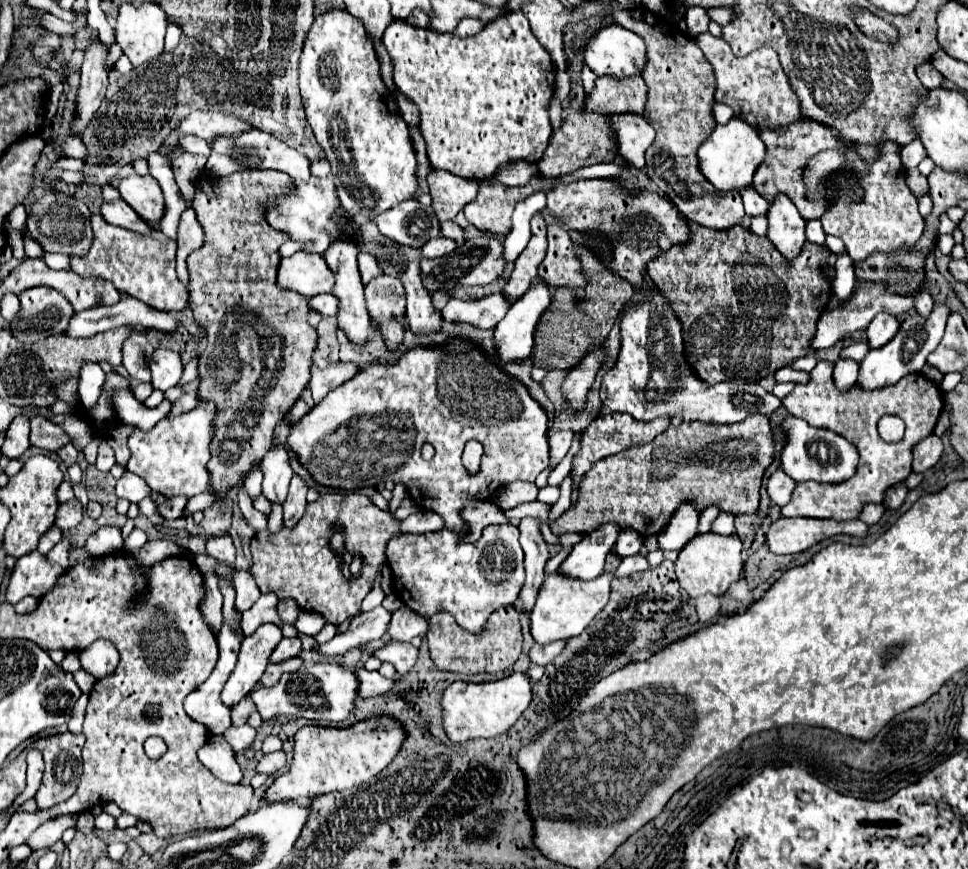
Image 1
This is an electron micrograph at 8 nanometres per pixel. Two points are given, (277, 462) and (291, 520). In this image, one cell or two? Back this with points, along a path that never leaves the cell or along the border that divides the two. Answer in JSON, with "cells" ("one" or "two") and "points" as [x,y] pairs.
{"cells":"two","points":[[283,506],[287,499],[287,494],[289,491],[289,486],[292,477],[295,476]]}

